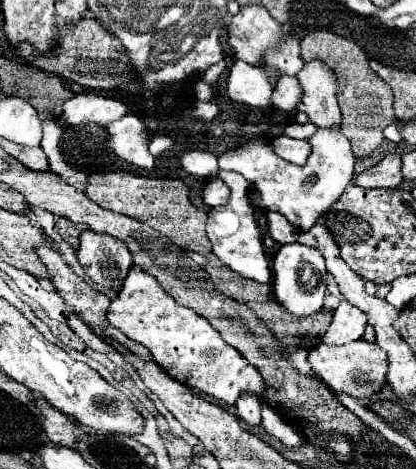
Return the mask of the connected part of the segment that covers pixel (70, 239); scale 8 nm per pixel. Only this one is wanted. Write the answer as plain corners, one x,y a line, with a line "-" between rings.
59,217
57,219
57,223
55,223
55,231
63,237
63,241
67,241
73,249
77,249
77,245
79,245
79,235
85,231
87,227
85,225
73,225
71,221
65,221
63,217

